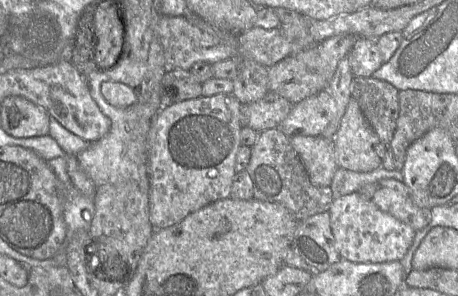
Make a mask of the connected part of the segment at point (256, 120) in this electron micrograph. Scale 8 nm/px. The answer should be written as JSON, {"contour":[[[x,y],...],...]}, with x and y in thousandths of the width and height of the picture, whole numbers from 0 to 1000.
{"contour":[[[587,307],[574,331],[546,351],[533,351],[528,361],[531,429],[541,426],[561,446],[609,429],[616,409],[635,375],[640,351],[614,321]]]}

